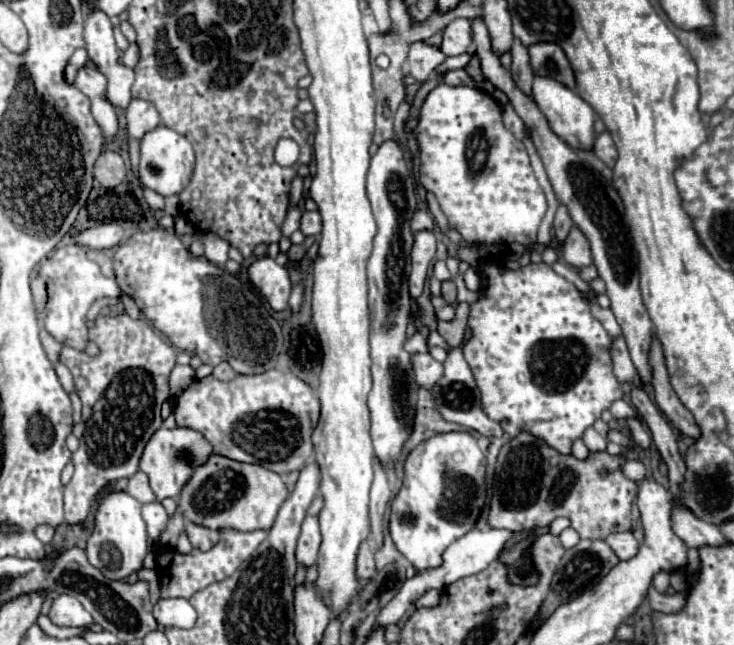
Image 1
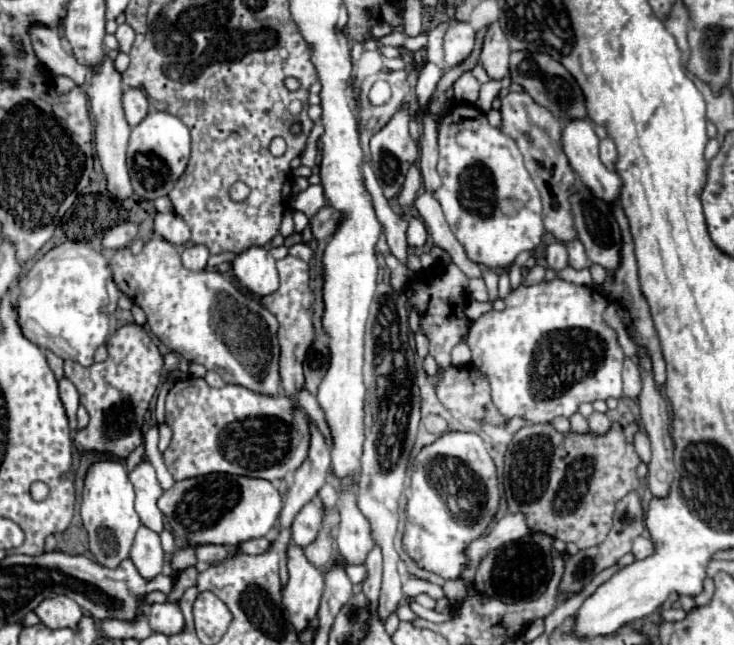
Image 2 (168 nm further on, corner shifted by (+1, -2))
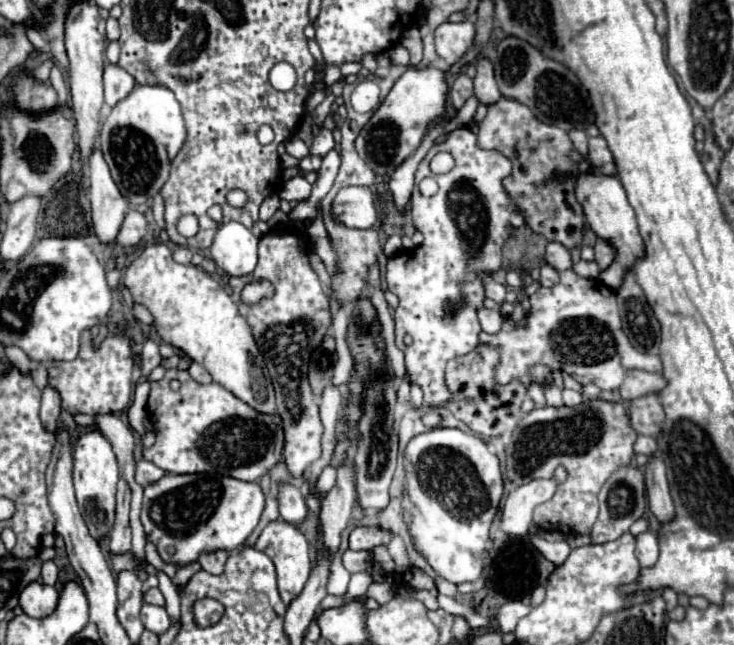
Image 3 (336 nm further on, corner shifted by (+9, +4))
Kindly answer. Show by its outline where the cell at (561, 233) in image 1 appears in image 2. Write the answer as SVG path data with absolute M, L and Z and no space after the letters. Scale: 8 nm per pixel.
M559 239L547 241L547 265L557 271L567 267L567 247L565 243L559 243Z

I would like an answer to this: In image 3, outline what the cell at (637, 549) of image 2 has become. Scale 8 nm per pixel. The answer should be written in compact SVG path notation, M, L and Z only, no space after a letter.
M649 531L637 535L637 549L635 549L635 555L641 563L641 567L651 567L655 565L657 557L659 557L659 543L657 543L657 537Z

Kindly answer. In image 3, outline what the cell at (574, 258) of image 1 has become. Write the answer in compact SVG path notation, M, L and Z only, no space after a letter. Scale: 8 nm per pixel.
M549 243L547 249L545 249L543 259L545 259L547 265L551 265L557 271L565 271L565 269L573 267L573 263L571 263L571 251L565 249L559 243Z

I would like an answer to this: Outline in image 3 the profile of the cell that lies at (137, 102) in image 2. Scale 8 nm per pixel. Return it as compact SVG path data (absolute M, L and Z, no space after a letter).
M111 63L105 65L103 87L105 87L105 103L109 107L113 107L123 97L127 97L133 85L135 85L135 79L125 69L121 69L119 65L111 65Z

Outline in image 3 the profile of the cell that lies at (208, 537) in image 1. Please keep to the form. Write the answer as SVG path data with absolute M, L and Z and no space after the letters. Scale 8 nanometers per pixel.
M213 551L213 553L203 553L199 563L203 567L203 571L211 573L211 575L219 575L223 573L223 567L225 567L225 561L227 561L229 553L227 551Z

